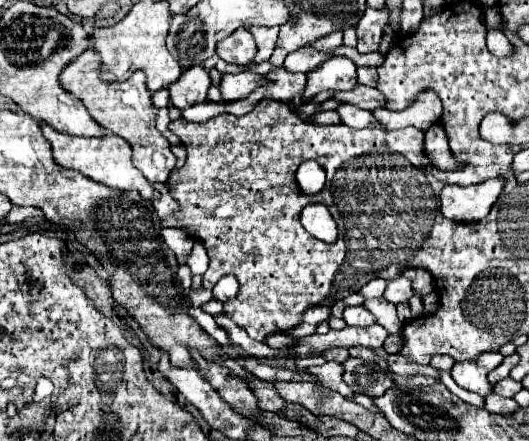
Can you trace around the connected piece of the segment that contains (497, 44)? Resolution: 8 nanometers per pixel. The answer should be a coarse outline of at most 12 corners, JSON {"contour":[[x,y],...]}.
{"contour":[[487,29],[487,47],[497,57],[513,51],[507,37]]}

